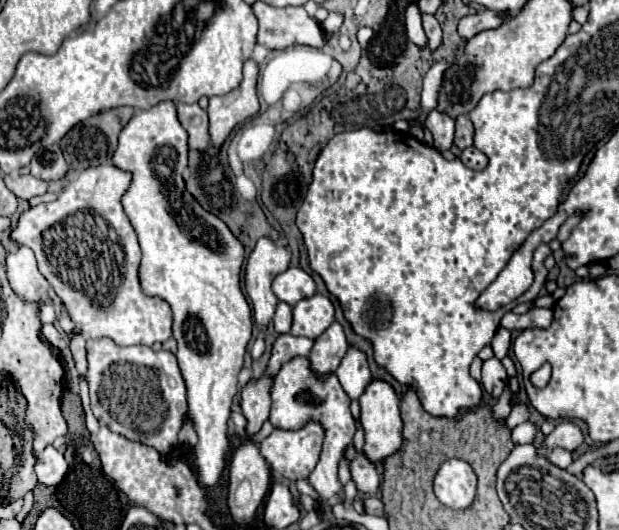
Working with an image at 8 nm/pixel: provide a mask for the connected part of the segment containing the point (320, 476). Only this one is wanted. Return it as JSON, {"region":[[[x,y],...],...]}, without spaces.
{"region":[[[295,358],[281,366],[279,374],[273,378],[273,394],[271,394],[271,424],[283,430],[295,430],[305,426],[309,420],[317,420],[325,428],[325,440],[321,450],[321,460],[317,462],[315,472],[309,476],[309,484],[319,492],[323,504],[337,504],[343,500],[343,486],[337,478],[337,466],[343,458],[345,448],[351,444],[355,436],[355,422],[349,410],[351,400],[343,392],[335,374],[317,380],[309,370],[307,358]]]}

